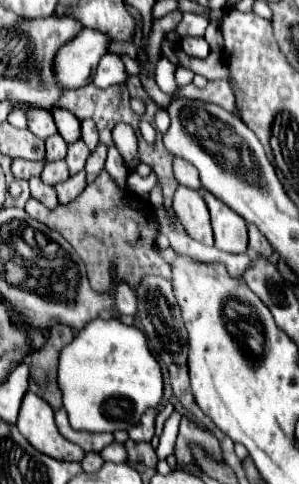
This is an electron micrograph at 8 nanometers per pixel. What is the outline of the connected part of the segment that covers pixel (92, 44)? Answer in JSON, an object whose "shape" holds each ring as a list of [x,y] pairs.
{"shape":[[[83,29],[79,37],[65,43],[53,59],[53,81],[57,87],[67,91],[87,85],[109,43],[103,33],[95,33],[93,29]]]}

